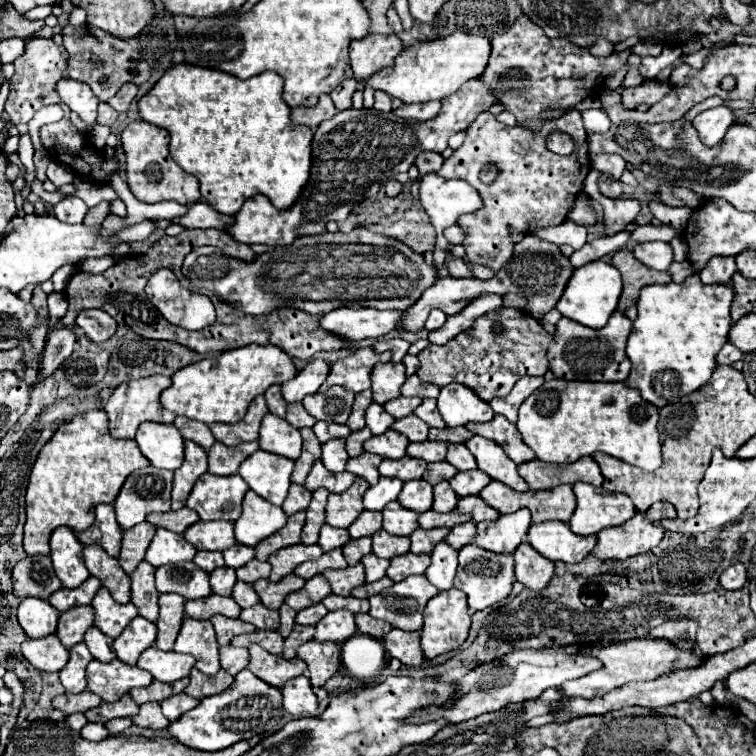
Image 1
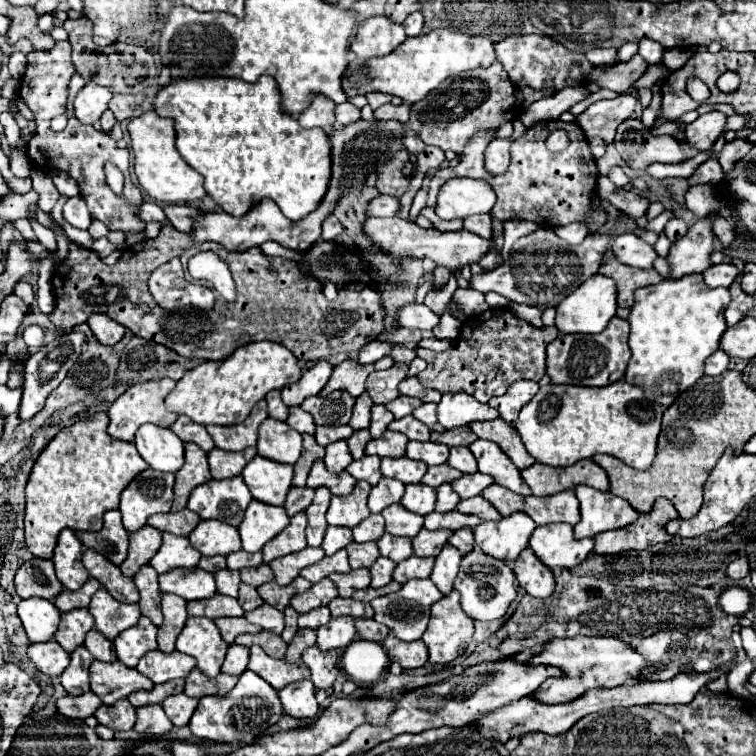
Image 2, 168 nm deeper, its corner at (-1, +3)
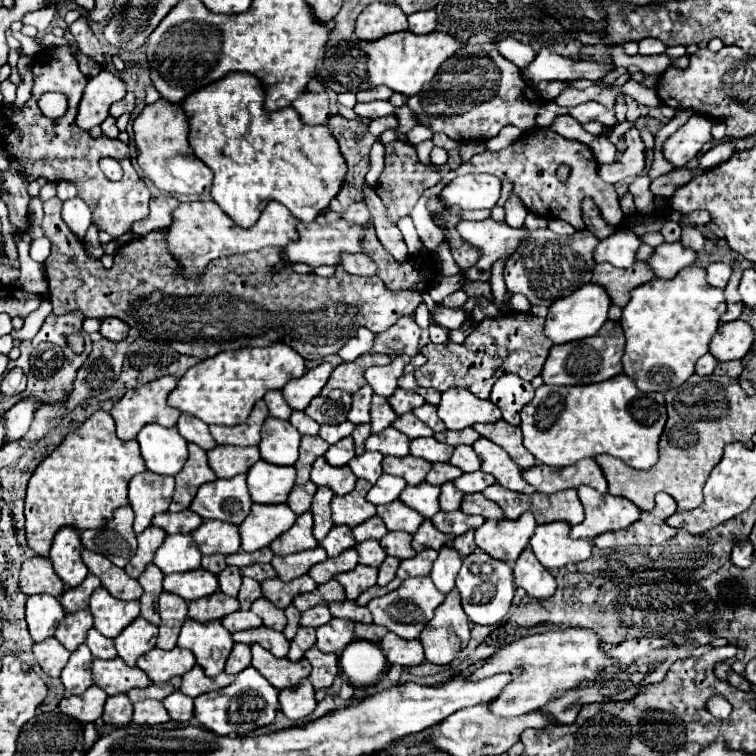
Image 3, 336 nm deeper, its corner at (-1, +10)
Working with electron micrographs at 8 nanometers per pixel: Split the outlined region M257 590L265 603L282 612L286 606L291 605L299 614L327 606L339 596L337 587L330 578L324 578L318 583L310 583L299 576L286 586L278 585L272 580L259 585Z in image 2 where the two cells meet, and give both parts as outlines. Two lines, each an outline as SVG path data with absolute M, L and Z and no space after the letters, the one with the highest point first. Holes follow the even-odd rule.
M299 576L286 586L278 585L272 580L266 584L259 585L257 590L265 603L269 603L279 611L284 612L285 607L290 603L290 599L293 599L297 594L310 590L311 585L313 583Z
M324 578L318 583L313 583L310 590L297 594L290 599L289 605L299 614L306 613L312 609L327 606L339 596L336 585L330 578Z

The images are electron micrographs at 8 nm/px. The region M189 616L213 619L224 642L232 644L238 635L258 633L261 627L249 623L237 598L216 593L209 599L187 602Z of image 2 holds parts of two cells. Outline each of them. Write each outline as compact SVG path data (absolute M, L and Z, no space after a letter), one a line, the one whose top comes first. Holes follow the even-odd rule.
M216 593L209 599L201 599L187 602L189 616L205 617L207 619L219 619L222 617L242 617L244 609L237 598Z
M222 617L214 619L214 623L220 632L220 636L224 639L224 642L232 644L235 642L238 635L243 633L258 633L261 631L261 627L253 623L249 623L248 620L242 617Z

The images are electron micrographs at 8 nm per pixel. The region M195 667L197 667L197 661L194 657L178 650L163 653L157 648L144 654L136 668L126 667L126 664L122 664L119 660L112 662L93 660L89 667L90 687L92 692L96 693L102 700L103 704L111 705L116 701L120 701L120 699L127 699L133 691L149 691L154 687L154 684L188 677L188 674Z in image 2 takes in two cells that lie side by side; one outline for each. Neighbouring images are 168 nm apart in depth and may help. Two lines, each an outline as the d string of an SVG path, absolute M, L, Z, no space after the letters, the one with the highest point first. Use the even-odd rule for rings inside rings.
M156 648L144 654L135 669L148 677L152 683L160 684L188 677L195 667L197 661L190 655L178 650L163 653Z
M93 660L89 667L89 676L92 692L96 693L105 705L127 699L133 691L149 691L155 684L143 673L139 673L135 668L126 667L126 664L119 660Z

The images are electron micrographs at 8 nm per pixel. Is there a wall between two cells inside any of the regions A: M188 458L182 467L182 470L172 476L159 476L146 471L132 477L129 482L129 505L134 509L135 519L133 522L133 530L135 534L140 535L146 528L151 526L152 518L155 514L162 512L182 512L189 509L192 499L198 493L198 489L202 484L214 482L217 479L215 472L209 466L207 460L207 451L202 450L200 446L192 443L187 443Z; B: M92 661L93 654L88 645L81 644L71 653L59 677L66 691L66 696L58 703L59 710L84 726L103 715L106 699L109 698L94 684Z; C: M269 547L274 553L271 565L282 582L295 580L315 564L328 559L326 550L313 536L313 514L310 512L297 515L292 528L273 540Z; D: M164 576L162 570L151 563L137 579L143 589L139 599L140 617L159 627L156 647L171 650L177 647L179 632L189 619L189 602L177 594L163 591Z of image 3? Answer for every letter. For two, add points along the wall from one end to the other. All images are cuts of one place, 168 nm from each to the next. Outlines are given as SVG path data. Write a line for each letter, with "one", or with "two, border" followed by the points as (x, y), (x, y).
A: two, border (175, 477), (174, 489), (168, 504), (169, 510)
B: two, border (93, 683), (82, 693), (66, 696)
C: two, border (318, 544), (311, 549), (297, 551), (288, 555), (274, 555)
D: two, border (163, 591), (158, 596), (156, 602), (156, 609), (160, 619), (159, 626)

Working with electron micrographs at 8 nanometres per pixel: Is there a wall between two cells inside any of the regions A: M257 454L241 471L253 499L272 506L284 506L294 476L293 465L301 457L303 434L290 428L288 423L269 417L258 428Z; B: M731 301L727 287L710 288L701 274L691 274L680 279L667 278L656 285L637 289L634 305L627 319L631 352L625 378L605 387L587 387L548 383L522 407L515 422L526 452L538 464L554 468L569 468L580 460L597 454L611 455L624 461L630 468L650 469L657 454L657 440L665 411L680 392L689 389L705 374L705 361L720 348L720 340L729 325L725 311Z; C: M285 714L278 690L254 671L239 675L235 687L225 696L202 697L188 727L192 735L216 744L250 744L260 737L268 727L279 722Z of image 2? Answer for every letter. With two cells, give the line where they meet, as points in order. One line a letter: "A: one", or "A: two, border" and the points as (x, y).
A: two, border (257, 454), (282, 463), (288, 463), (292, 466)
B: two, border (625, 378), (627, 382), (640, 387), (648, 399), (658, 402), (665, 407)
C: one

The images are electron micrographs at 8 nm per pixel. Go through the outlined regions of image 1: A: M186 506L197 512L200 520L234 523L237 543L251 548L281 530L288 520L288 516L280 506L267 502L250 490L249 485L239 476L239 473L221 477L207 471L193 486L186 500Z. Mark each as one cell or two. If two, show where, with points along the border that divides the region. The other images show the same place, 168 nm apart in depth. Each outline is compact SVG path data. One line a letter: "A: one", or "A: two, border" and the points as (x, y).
A: two, border (249, 490), (244, 495), (241, 502), (241, 513), (234, 523)

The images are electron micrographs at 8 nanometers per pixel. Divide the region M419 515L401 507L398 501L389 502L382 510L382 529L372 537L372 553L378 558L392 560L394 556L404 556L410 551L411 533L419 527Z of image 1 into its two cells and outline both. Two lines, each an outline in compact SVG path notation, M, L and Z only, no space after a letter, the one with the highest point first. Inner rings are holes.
M398 501L389 502L382 510L382 529L394 536L409 537L419 527L419 515L401 507Z
M379 530L375 532L372 537L372 553L378 558L392 560L394 556L404 556L410 551L409 537L394 536L386 532L386 530Z

